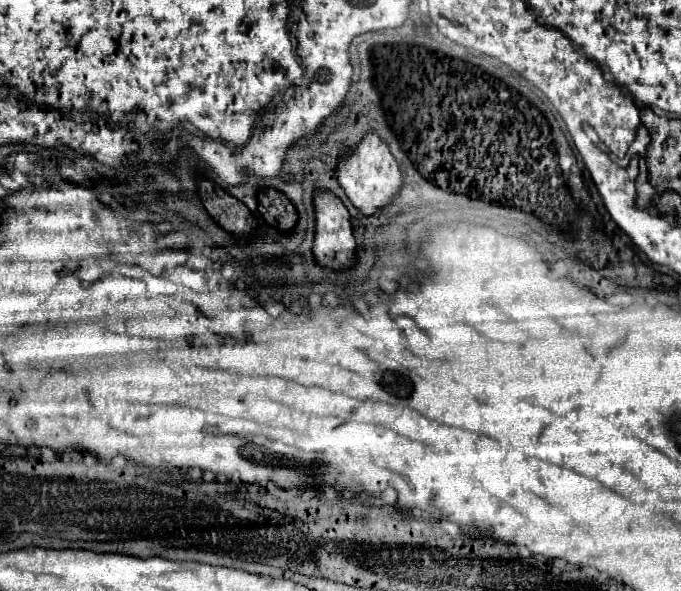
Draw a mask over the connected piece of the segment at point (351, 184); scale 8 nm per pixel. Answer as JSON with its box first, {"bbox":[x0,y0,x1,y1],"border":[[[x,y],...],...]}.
{"bbox":[338,133,402,217],"border":[[[368,133],[362,139],[362,143],[354,149],[354,153],[350,157],[340,159],[338,181],[340,181],[346,197],[352,201],[352,205],[358,207],[362,211],[362,215],[366,215],[366,217],[378,215],[382,207],[390,205],[400,195],[400,189],[402,189],[402,173],[398,169],[396,159],[392,157],[388,145],[372,133]]]}

